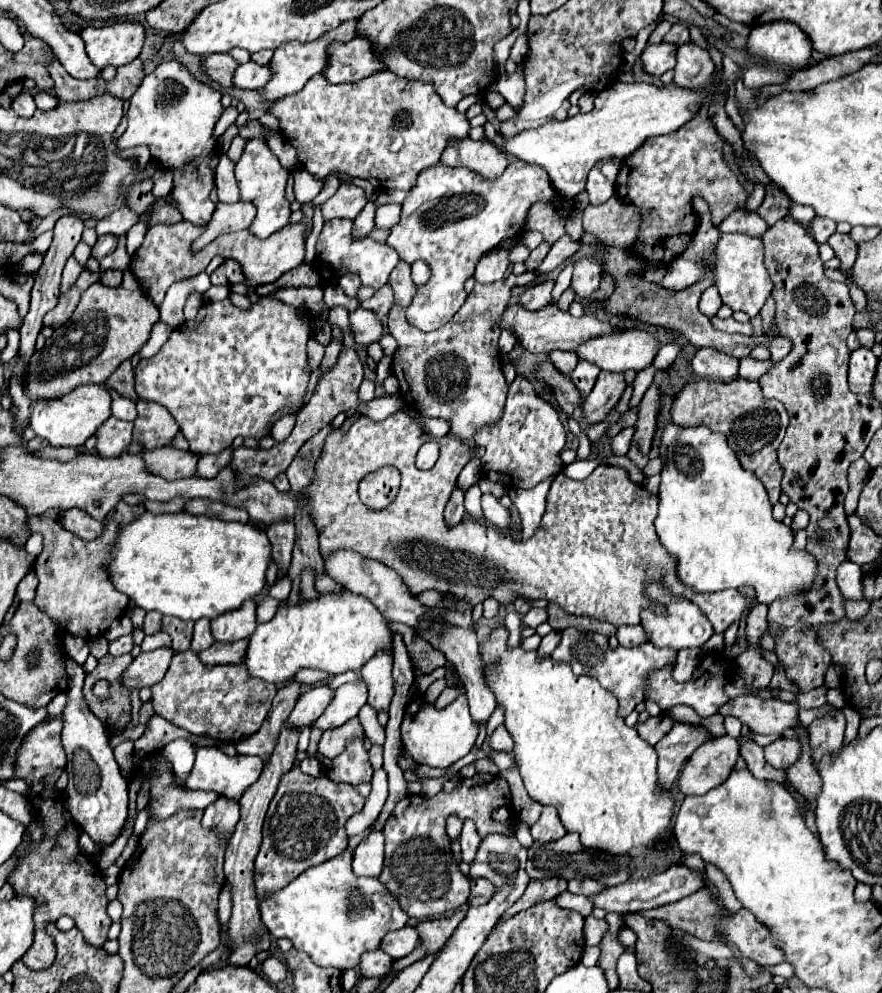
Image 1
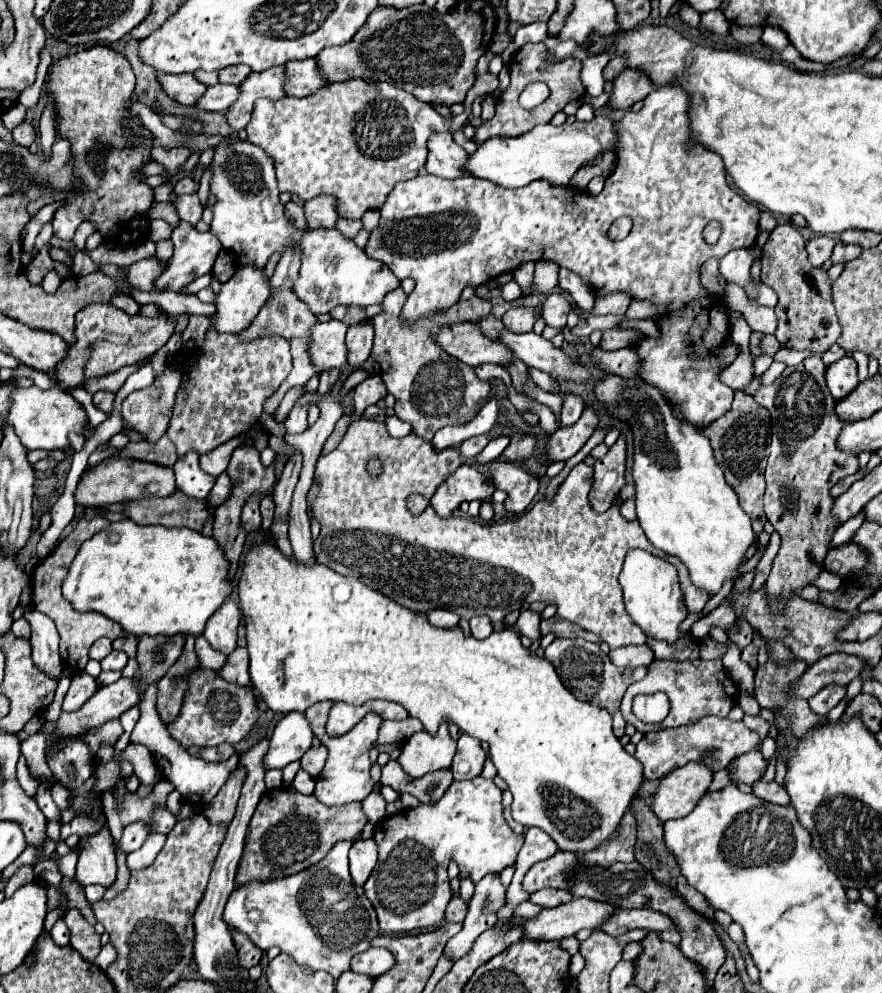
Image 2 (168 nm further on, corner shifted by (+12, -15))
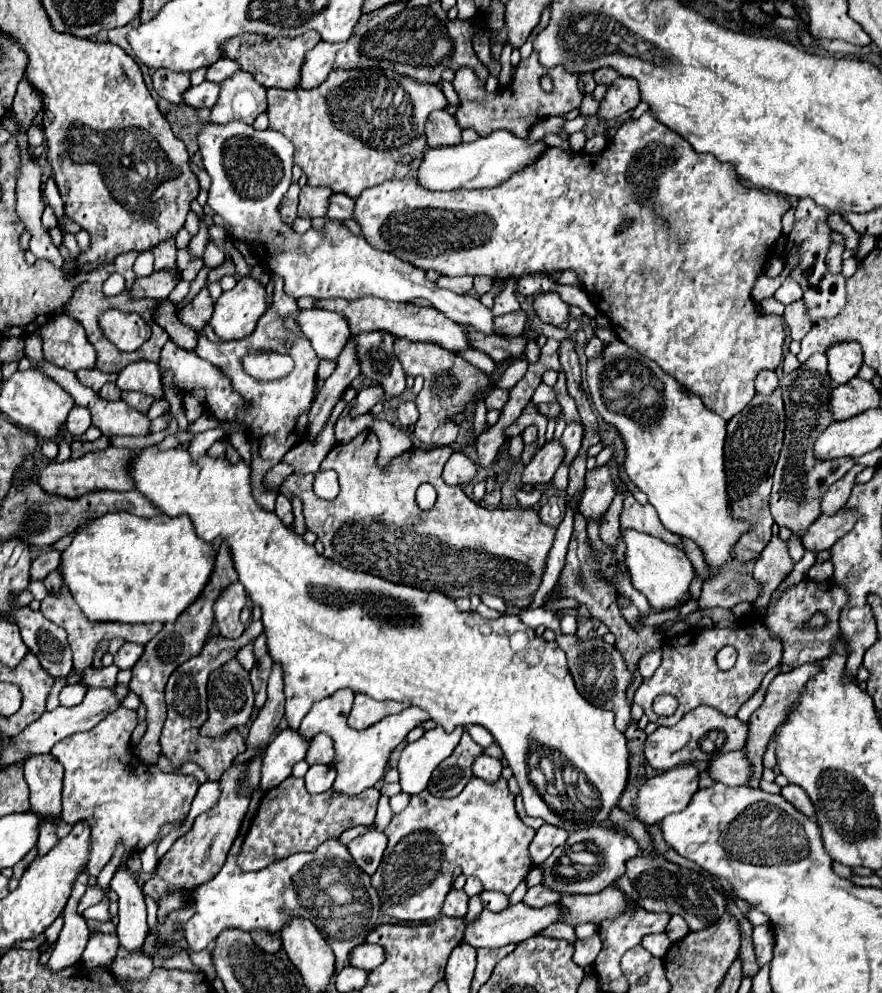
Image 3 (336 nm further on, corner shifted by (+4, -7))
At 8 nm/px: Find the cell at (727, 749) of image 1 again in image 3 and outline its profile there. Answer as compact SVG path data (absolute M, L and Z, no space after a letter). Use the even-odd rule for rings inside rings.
M692 765L674 767L646 779L638 787L634 819L644 825L660 823L666 815L682 811L698 791L698 771Z

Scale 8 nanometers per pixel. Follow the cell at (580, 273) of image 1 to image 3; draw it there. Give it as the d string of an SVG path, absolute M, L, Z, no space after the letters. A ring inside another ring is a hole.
M540 293L534 299L534 311L536 315L550 325L562 325L568 321L568 305L560 299L558 293Z

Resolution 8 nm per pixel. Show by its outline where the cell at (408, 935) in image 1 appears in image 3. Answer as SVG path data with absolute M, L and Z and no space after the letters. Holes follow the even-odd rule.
M362 943L362 945L354 947L354 951L350 951L350 965L352 967L372 971L372 967L378 967L382 963L384 963L384 949L380 949L378 945Z

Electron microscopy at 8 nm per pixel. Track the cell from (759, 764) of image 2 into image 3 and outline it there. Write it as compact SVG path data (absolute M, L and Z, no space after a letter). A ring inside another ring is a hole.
M744 751L724 753L712 759L712 763L708 763L710 777L724 785L746 785L750 771L752 771L752 765Z

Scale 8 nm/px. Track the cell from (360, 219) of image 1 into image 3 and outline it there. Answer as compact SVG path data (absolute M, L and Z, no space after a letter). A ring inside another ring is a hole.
M332 193L328 203L328 219L352 219L354 199L348 195Z

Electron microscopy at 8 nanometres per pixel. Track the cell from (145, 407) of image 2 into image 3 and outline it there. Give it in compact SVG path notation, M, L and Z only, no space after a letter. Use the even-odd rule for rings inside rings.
M148 361L130 363L118 373L116 385L122 391L142 391L146 395L162 399L162 381L160 381L158 363L148 363Z

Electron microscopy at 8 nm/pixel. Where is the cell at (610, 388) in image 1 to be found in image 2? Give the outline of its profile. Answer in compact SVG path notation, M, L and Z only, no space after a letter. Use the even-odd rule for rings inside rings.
M588 405L582 411L580 419L574 423L574 427L558 427L556 433L550 437L546 451L548 461L566 461L572 455L576 455L596 427L598 427L598 413L592 405Z

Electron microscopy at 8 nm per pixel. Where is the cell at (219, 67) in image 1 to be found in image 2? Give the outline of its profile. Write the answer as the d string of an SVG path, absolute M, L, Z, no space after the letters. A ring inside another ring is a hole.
M158 73L158 81L166 89L166 93L182 105L196 105L200 95L204 95L204 91L206 91L206 85L200 83L190 73L182 73L182 75Z

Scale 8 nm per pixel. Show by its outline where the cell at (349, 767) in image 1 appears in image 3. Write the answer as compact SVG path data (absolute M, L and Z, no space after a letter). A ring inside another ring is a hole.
M340 689L336 691L336 695L316 701L314 707L302 719L302 725L298 729L302 733L302 737L306 737L306 739L312 739L318 733L328 733L332 737L334 751L336 751L333 767L336 767L336 773L338 773L332 789L346 793L346 795L358 795L364 789L374 787L384 775L390 753L406 739L406 735L414 727L420 727L424 721L430 719L424 709L411 706L398 715L385 717L364 731L356 731L348 725L348 715L350 715L354 698L355 693L350 689Z

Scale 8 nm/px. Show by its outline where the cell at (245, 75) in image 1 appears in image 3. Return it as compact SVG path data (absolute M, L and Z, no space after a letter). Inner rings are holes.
M204 81L204 83L184 91L184 103L188 103L190 107L196 107L196 109L202 109L202 107L210 109L218 99L218 91L220 91L218 83Z

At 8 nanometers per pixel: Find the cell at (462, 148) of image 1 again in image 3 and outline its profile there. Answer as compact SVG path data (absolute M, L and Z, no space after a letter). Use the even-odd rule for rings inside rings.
M432 111L424 131L426 131L426 141L430 147L458 145L462 141L460 127L448 111Z

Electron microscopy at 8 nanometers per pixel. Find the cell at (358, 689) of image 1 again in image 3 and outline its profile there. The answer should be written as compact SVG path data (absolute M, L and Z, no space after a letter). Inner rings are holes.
M358 693L354 699L354 707L350 711L350 717L348 717L348 725L354 729L366 729L388 715L400 713L406 707L410 707L410 705L396 703L396 701L376 701L376 699L368 699L368 695Z

